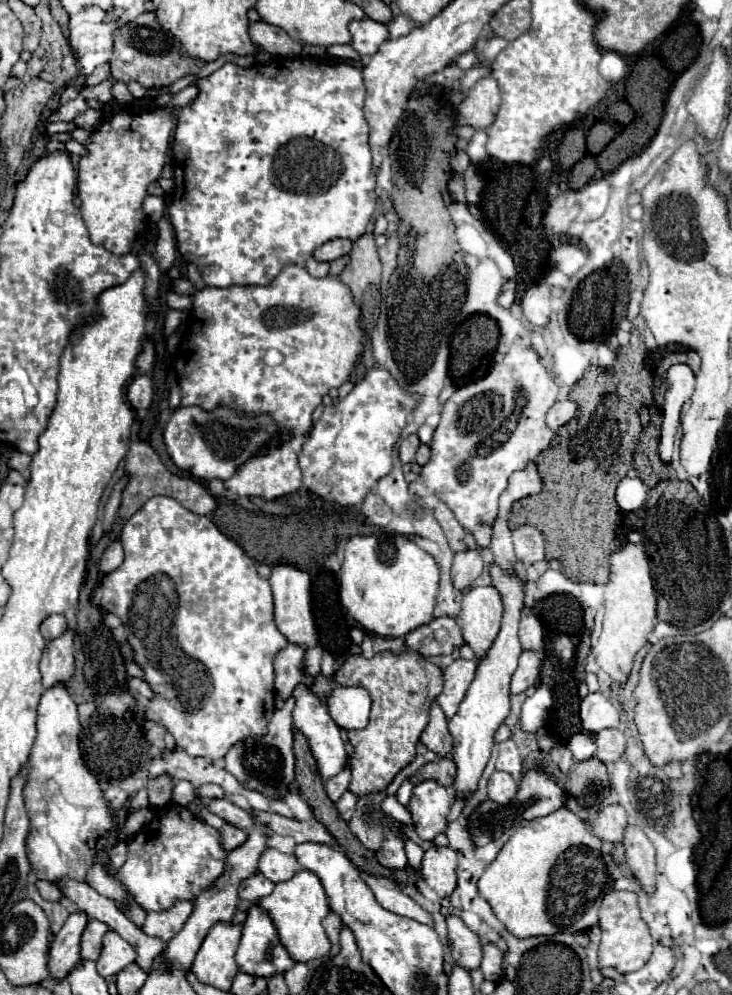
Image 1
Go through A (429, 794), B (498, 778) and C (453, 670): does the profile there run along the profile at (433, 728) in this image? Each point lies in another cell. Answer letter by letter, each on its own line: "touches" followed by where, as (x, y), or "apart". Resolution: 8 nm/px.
A: apart
B: apart
C: touches (442, 709)

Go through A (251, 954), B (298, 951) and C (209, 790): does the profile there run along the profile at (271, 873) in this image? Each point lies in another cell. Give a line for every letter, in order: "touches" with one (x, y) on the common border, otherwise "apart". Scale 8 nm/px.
A: apart
B: touches (288, 879)
C: apart

